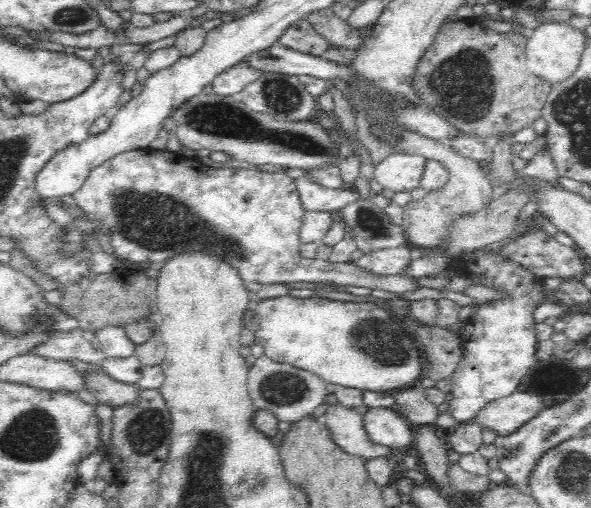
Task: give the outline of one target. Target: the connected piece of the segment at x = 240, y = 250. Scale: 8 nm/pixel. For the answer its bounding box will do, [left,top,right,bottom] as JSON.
[68,147,420,297]

